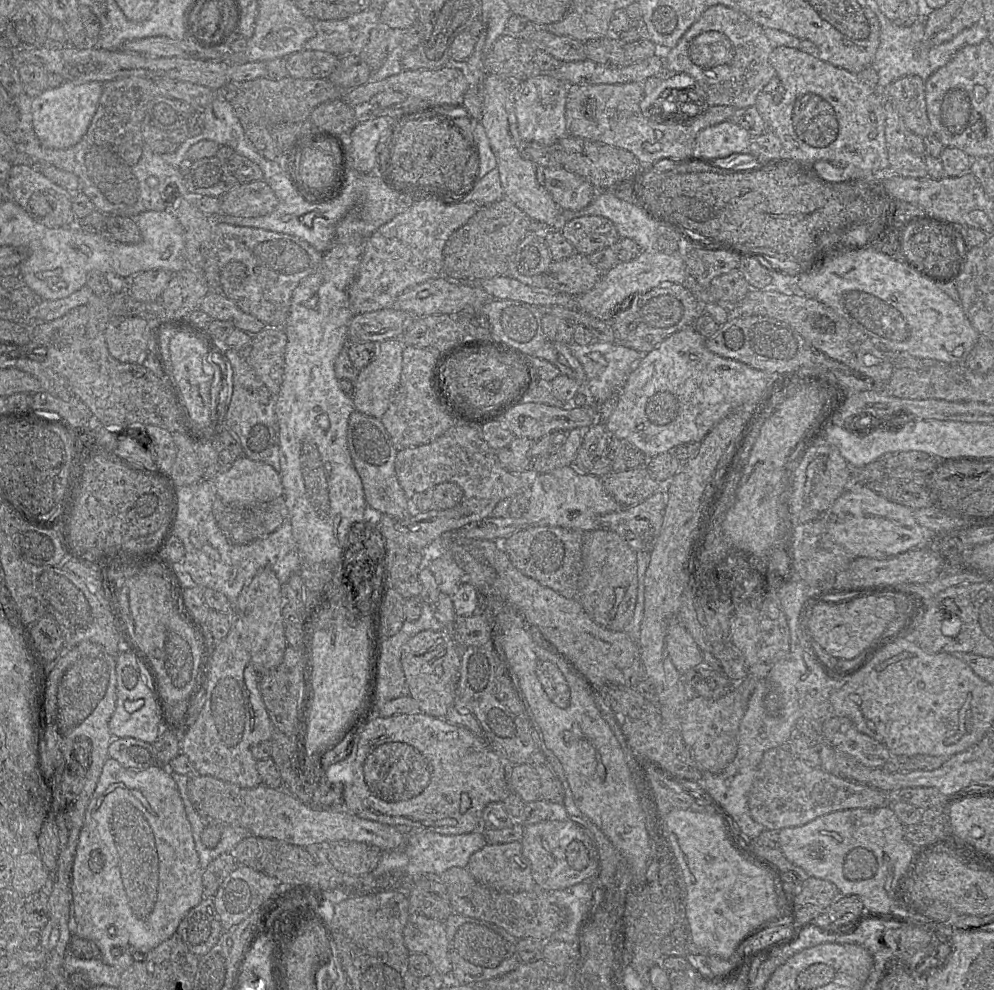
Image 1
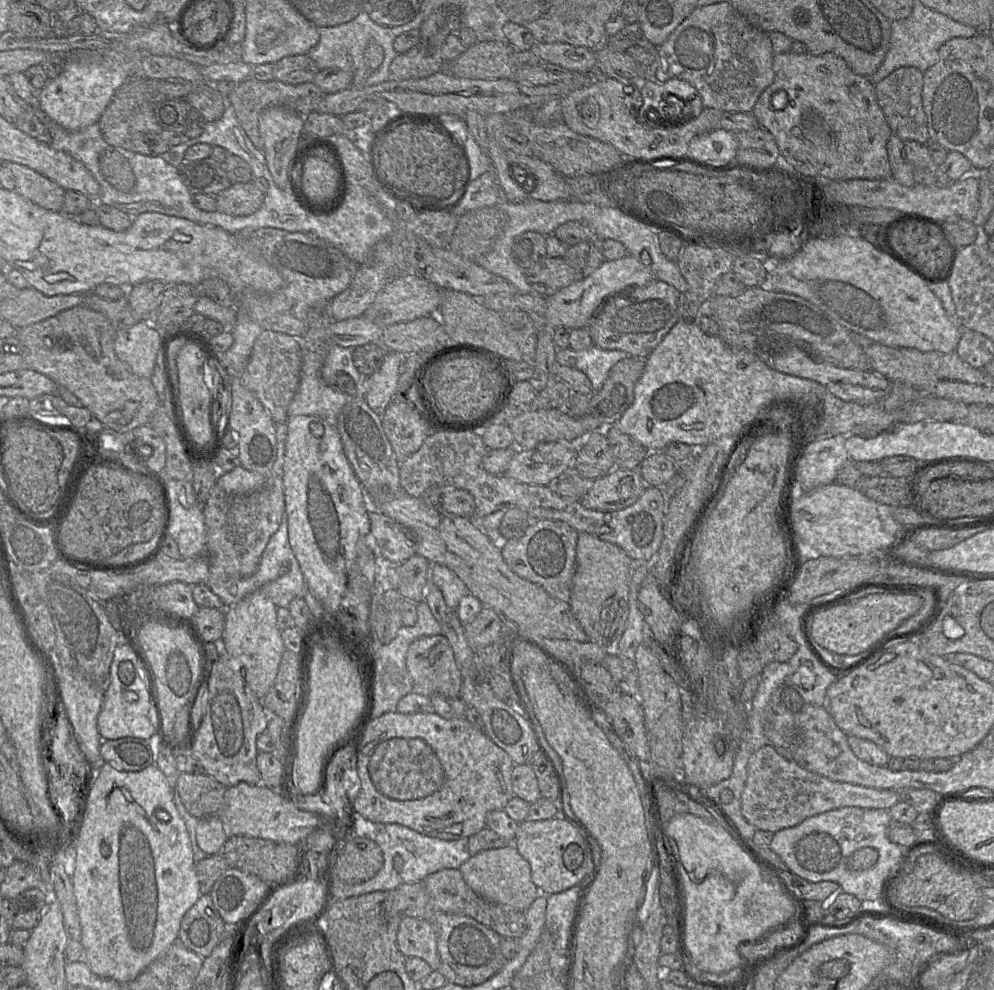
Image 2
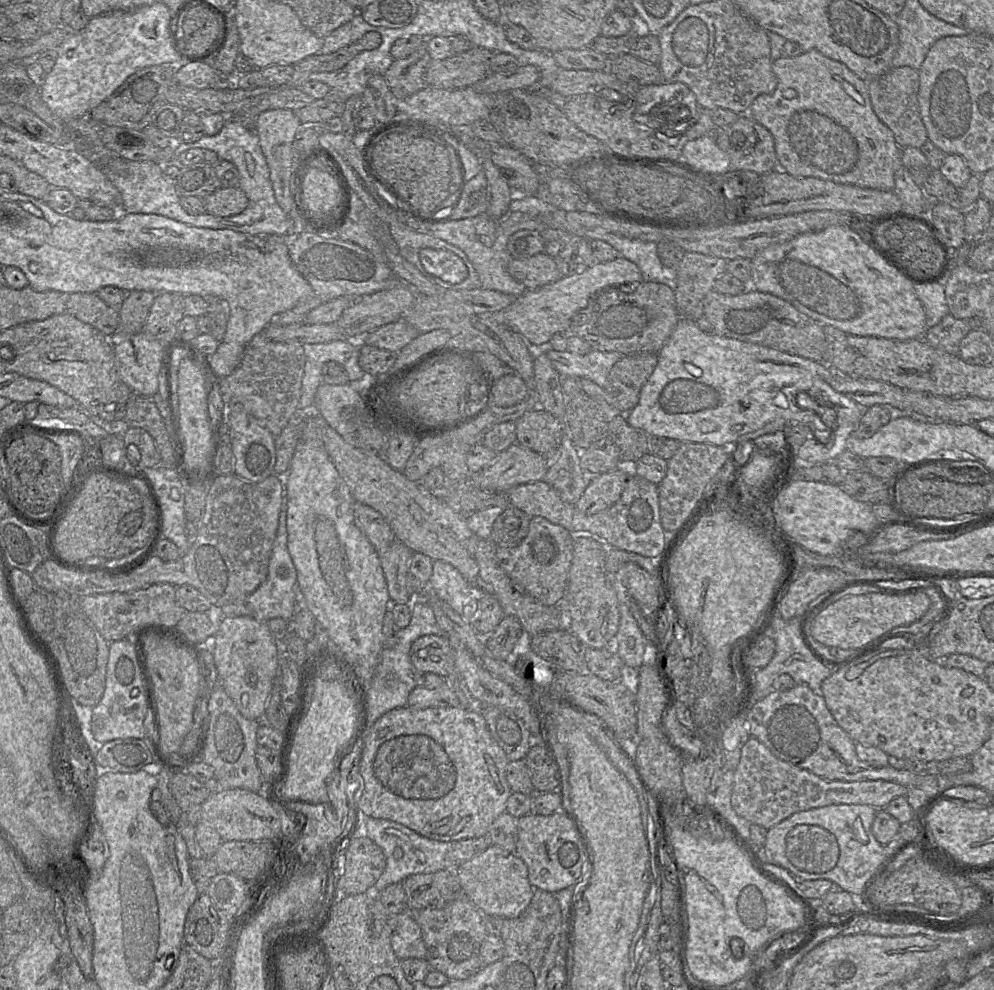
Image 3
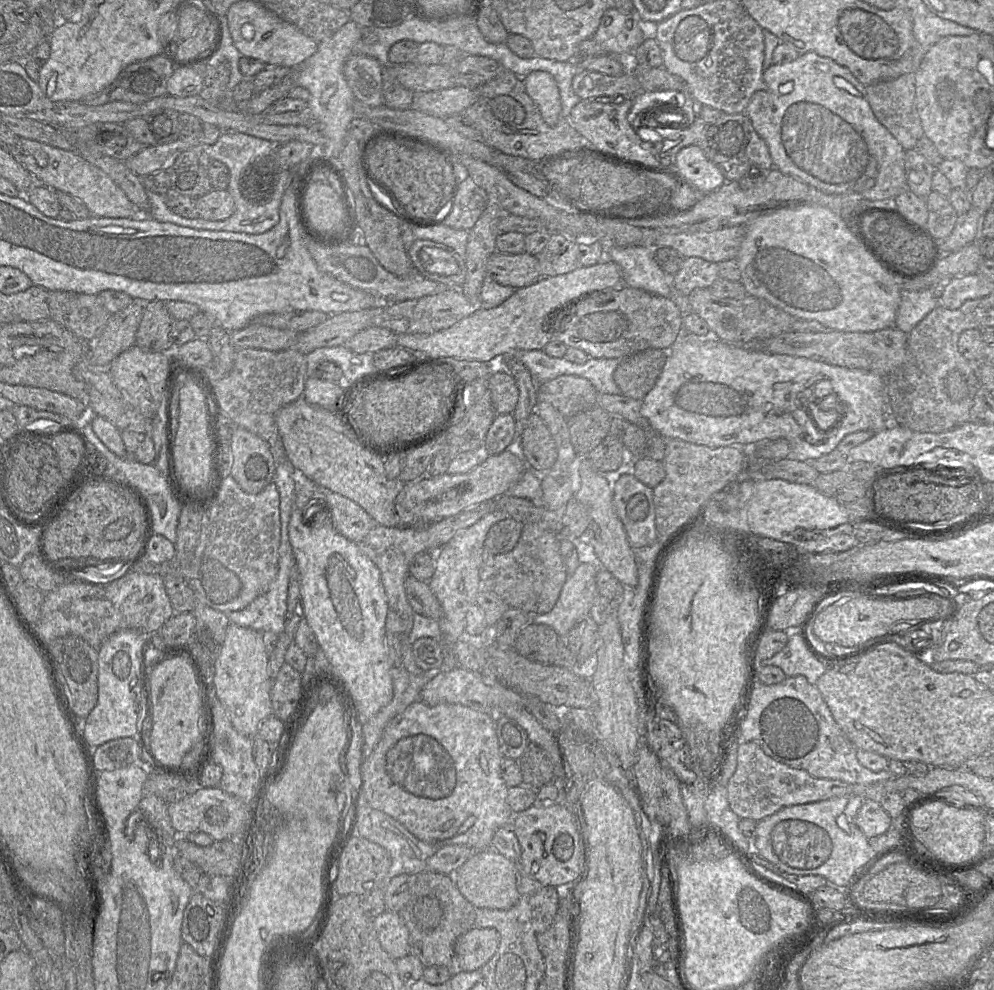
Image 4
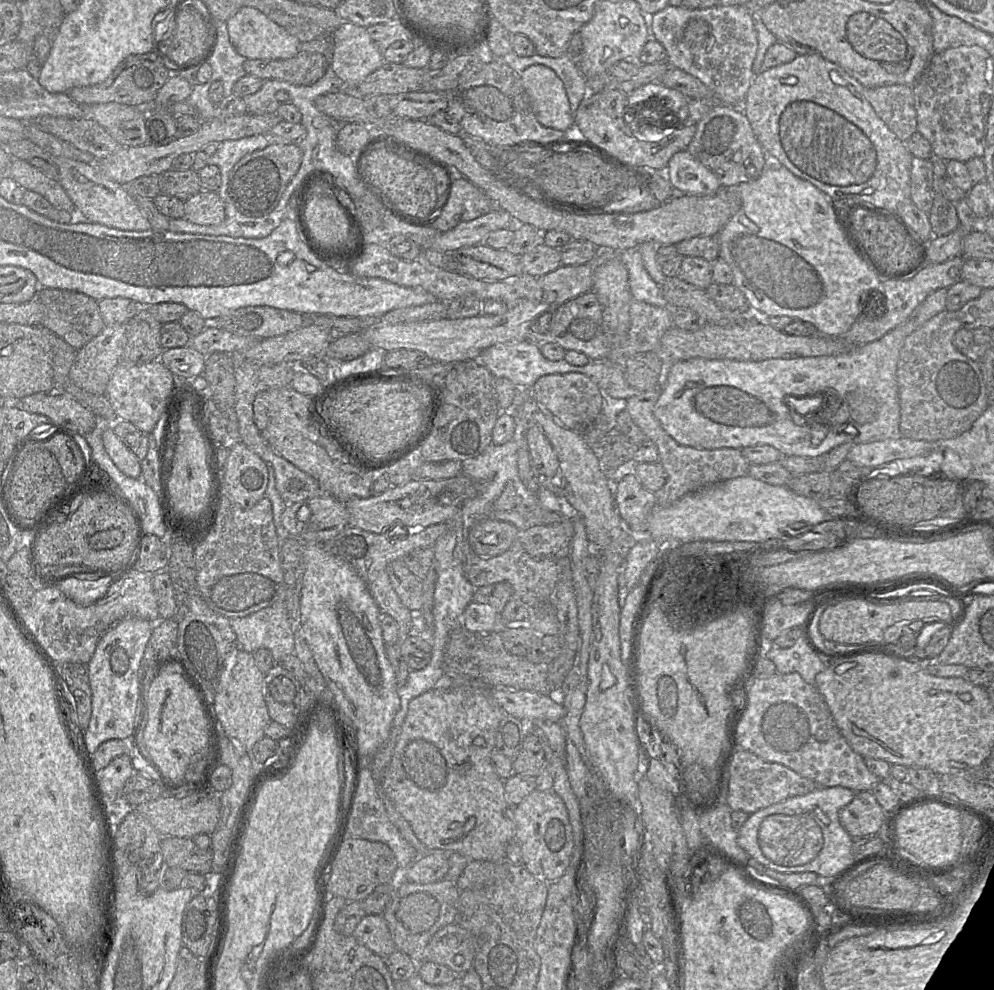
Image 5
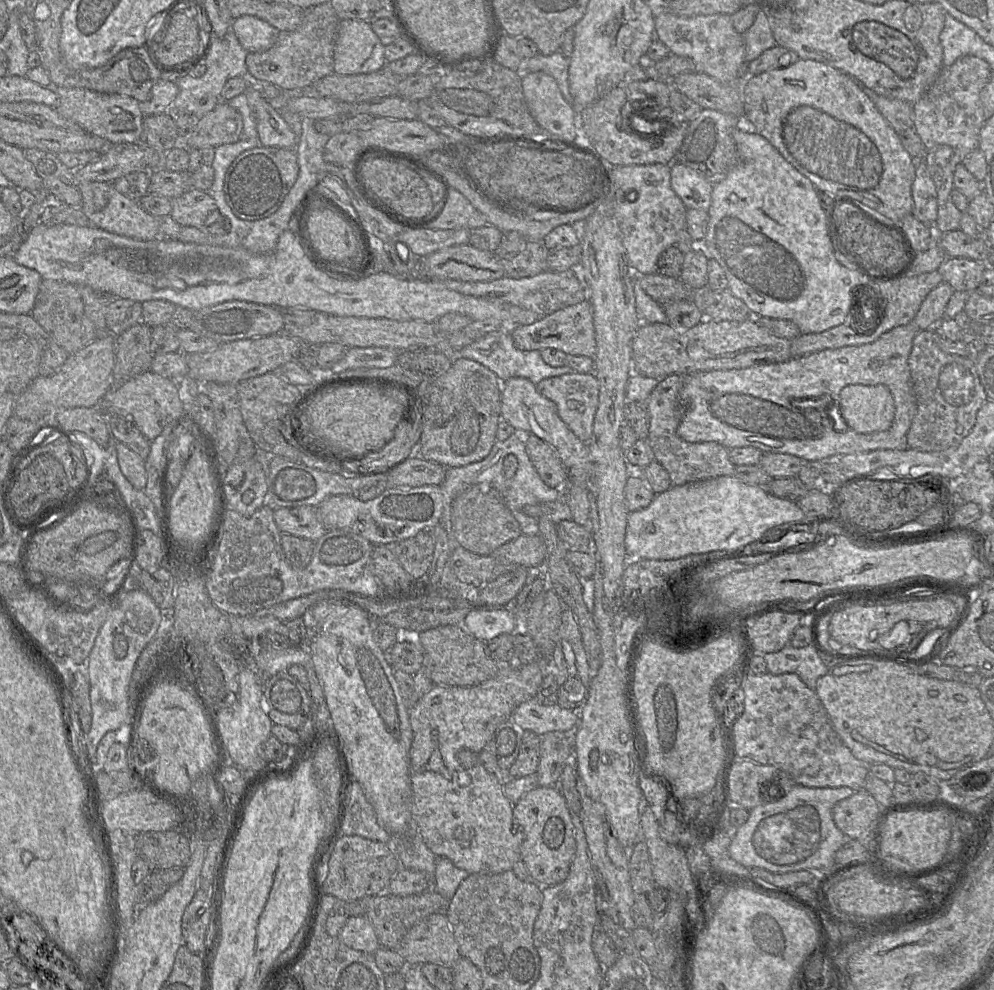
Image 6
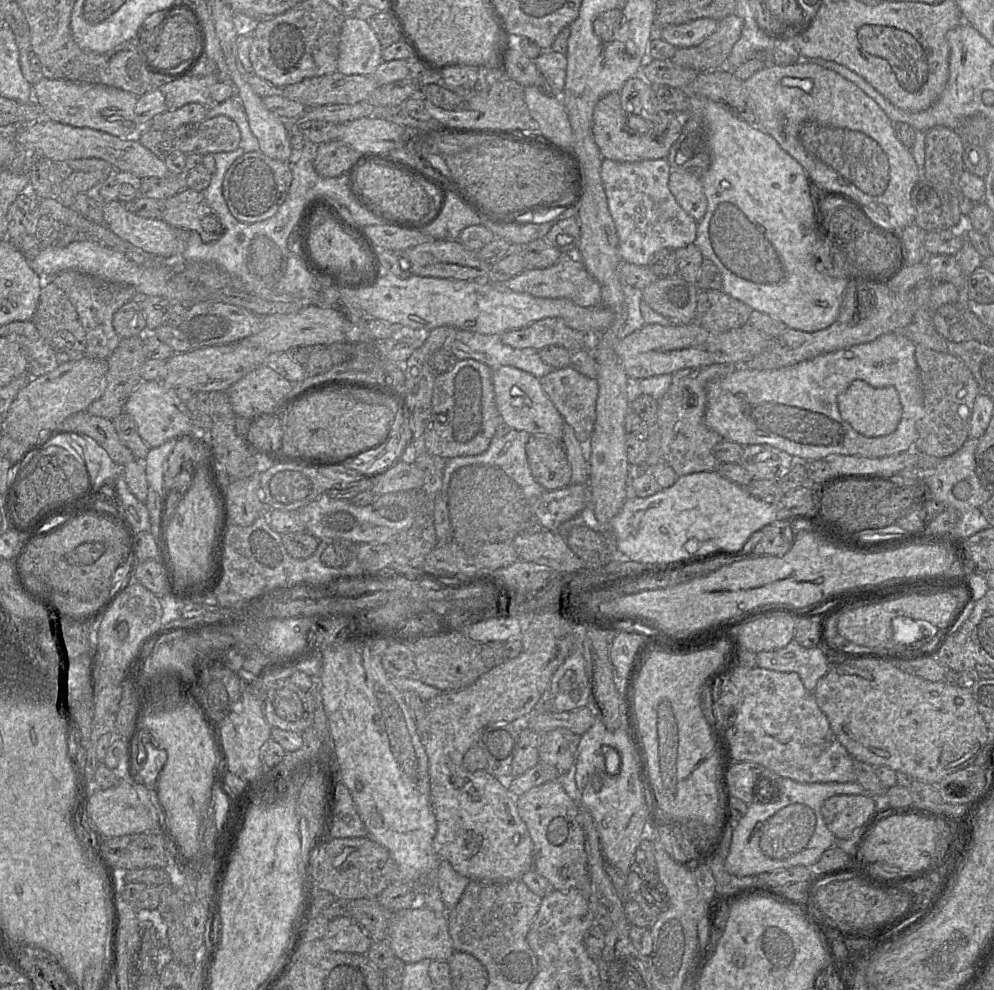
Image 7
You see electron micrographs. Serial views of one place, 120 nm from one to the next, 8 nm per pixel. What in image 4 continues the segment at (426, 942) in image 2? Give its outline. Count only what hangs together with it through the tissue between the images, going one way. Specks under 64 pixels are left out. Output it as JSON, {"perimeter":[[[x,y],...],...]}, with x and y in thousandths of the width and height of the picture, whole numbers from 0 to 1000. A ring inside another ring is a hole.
{"perimeter":[[[388,919],[375,928],[375,933],[383,957],[395,970],[412,964],[411,940],[400,921]]]}

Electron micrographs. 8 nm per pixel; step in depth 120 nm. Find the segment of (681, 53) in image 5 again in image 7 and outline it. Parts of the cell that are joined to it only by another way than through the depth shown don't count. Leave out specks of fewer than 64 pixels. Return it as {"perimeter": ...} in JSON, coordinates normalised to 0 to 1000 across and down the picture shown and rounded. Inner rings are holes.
{"perimeter":[[[704,18],[684,25],[674,25],[661,30],[660,35],[680,48],[692,48],[705,44],[721,29],[722,21]]]}

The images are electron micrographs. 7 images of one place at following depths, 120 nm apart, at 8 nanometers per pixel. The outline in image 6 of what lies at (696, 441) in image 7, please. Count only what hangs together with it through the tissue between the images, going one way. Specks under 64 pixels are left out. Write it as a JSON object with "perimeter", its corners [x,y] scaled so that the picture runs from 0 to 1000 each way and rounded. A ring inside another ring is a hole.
{"perimeter":[[[676,378],[664,383],[650,404],[654,420],[651,444],[658,457],[659,466],[664,468],[673,478],[675,491],[685,491],[692,487],[710,485],[722,481],[734,481],[740,471],[735,467],[733,455],[720,446],[695,447],[681,438],[685,424],[685,408],[683,403],[689,380]]]}

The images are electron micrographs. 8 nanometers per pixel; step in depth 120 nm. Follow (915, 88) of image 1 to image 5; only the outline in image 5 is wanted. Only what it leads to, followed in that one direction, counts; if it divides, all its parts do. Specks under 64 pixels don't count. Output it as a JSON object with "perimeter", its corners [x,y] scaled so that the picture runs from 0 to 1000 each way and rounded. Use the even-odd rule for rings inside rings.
{"perimeter":[[[919,86],[870,89],[870,98],[883,118],[907,143],[911,143],[923,132]]]}

